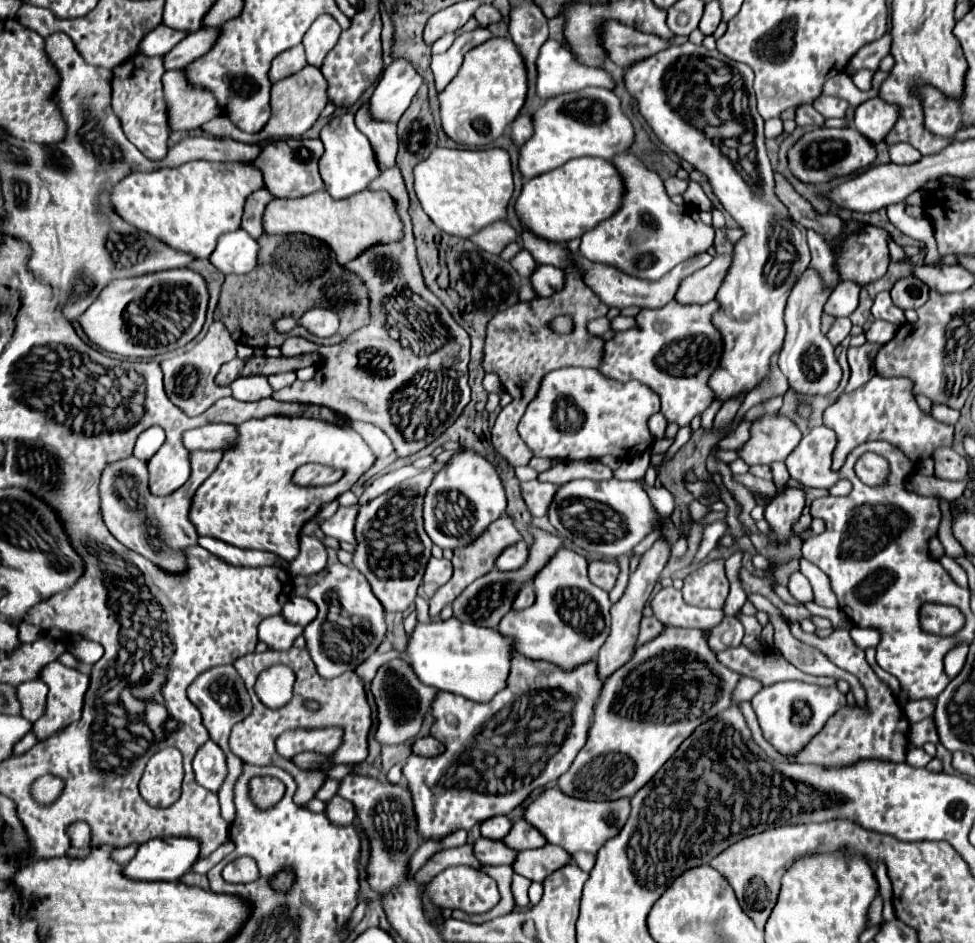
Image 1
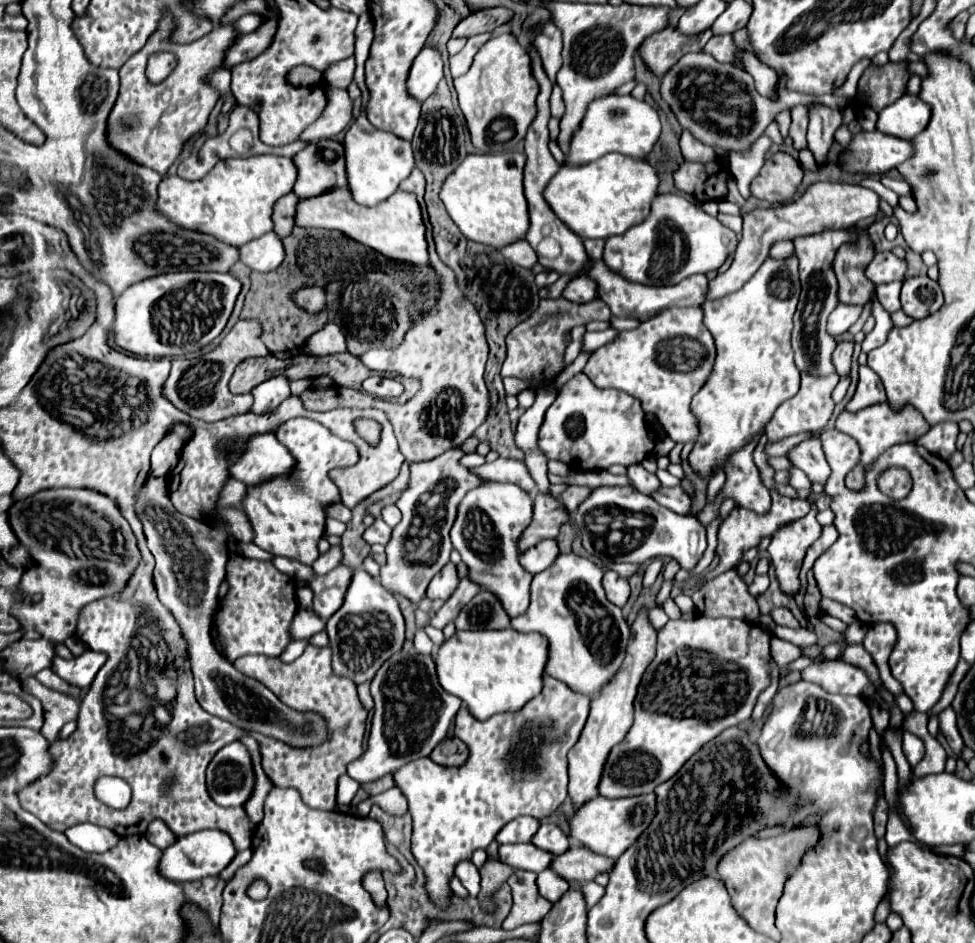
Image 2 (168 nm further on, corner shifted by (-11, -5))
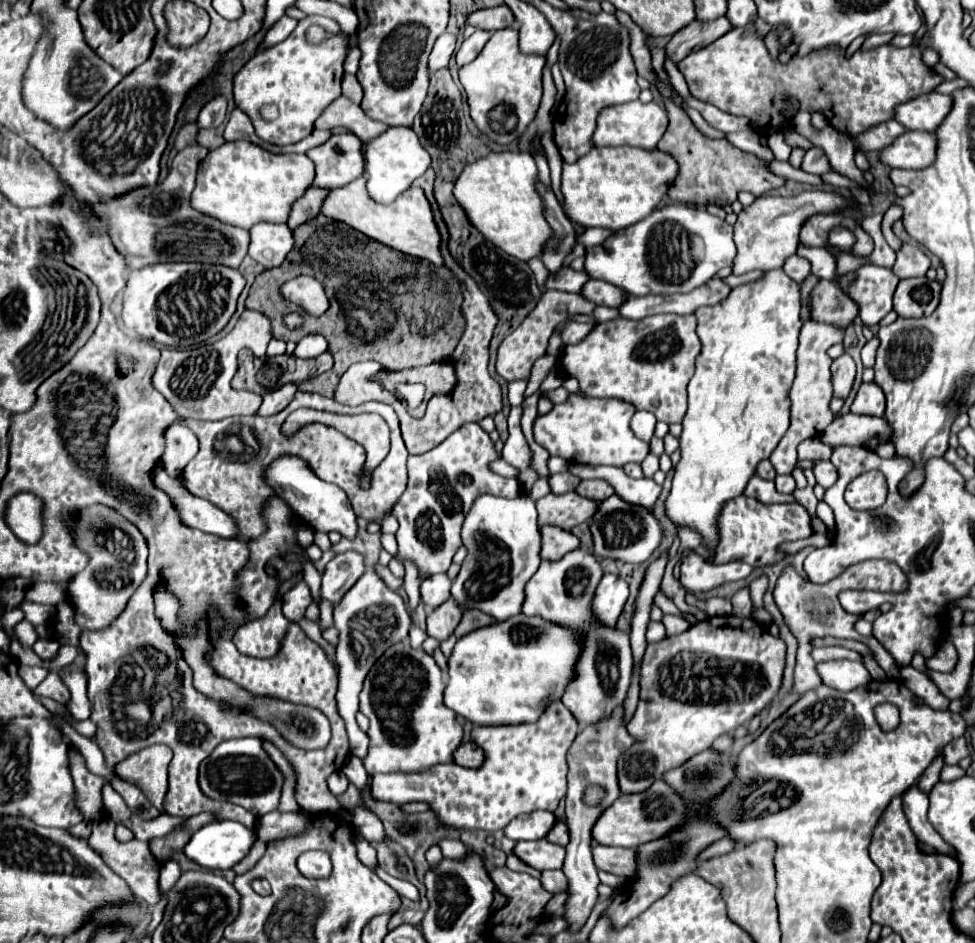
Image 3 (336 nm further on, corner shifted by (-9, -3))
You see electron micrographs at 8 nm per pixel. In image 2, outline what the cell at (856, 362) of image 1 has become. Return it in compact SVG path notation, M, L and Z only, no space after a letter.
M867 364L861 366L859 368L859 386L857 386L855 396L849 400L847 410L857 412L861 408L867 408L871 404L885 402L885 400L887 400L887 396L883 392L883 384L881 384L879 376Z

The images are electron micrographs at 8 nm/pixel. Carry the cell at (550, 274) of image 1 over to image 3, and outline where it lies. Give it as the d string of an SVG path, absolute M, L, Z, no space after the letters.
M589 280L583 286L581 294L591 302L603 304L609 308L619 308L621 302L625 302L625 298L629 296L625 290L619 290L619 286L613 286L609 282L601 282L601 280Z

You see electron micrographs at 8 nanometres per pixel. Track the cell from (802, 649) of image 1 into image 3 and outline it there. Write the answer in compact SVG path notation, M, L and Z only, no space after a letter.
M911 786L905 794L903 794L903 808L905 808L905 814L909 818L909 824L915 832L915 836L933 846L937 852L941 854L947 854L947 856L953 856L955 858L955 850L953 846L949 846L939 834L937 830L933 830L933 826L929 826L929 820L927 820L927 810L929 810L929 798L919 792L917 786Z

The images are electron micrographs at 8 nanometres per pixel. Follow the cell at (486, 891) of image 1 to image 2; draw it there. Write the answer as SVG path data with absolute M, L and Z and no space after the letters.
M463 860L455 868L455 876L461 880L461 884L467 888L467 892L475 898L479 894L479 870L471 860Z

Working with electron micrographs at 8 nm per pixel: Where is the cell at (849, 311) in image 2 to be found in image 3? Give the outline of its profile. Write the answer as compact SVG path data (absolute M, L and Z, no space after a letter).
M805 322L803 324L801 336L799 336L799 348L797 348L795 380L789 390L791 426L769 458L777 474L791 474L797 466L797 446L807 438L821 436L823 430L835 418L833 412L829 410L829 402L833 398L833 386L831 386L831 372L829 372L831 358L827 356L827 350L841 340L843 340L843 332L841 332L841 328L837 328L833 324L821 324L821 322Z

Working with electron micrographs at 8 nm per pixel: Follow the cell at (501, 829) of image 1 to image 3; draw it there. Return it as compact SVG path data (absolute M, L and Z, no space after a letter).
M545 810L521 814L505 828L505 836L515 840L515 842L545 838L547 832L555 826L555 822L557 822L555 814L553 812L545 812Z

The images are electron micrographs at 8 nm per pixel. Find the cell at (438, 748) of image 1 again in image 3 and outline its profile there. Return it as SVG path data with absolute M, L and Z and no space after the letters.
M469 742L469 744L463 744L459 750L455 750L453 758L455 758L455 762L459 766L479 768L483 764L483 760L485 760L485 754L483 754L483 750L475 742Z

